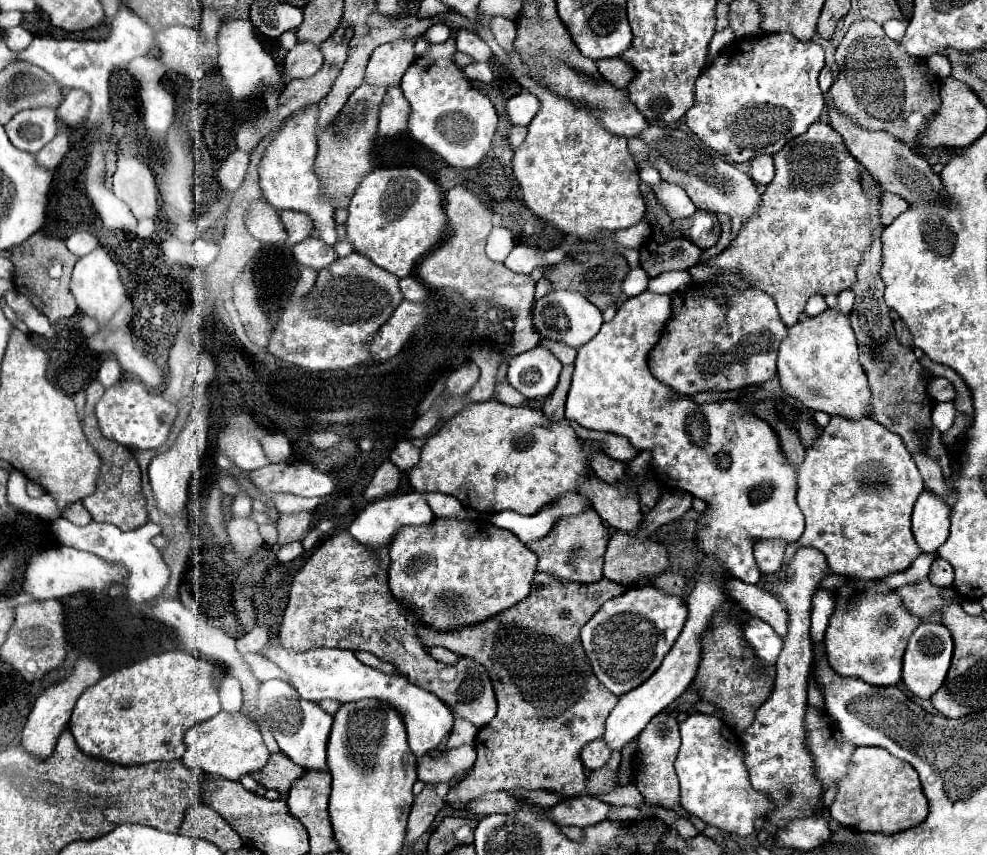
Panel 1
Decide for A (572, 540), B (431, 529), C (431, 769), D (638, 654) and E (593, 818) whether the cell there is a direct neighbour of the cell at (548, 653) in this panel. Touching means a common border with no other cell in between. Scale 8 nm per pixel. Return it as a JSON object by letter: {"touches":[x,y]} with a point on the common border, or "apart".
{"A":{"touches":[568,581]},"B":{"touches":[479,622]},"C":{"touches":[472,765]},"D":{"touches":[586,653]},"E":{"touches":[574,795]}}

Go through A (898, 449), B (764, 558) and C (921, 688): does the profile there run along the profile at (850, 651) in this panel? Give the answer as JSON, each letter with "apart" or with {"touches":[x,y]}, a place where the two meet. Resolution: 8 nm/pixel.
{"A":{"touches":[864,578]},"B":"apart","C":{"touches":[905,650]}}

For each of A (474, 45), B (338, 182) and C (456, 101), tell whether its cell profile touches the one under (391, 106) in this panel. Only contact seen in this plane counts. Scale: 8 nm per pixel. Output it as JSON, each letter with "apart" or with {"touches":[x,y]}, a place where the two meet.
{"A":"apart","B":{"touches":[379,112]},"C":{"touches":[408,104]}}

